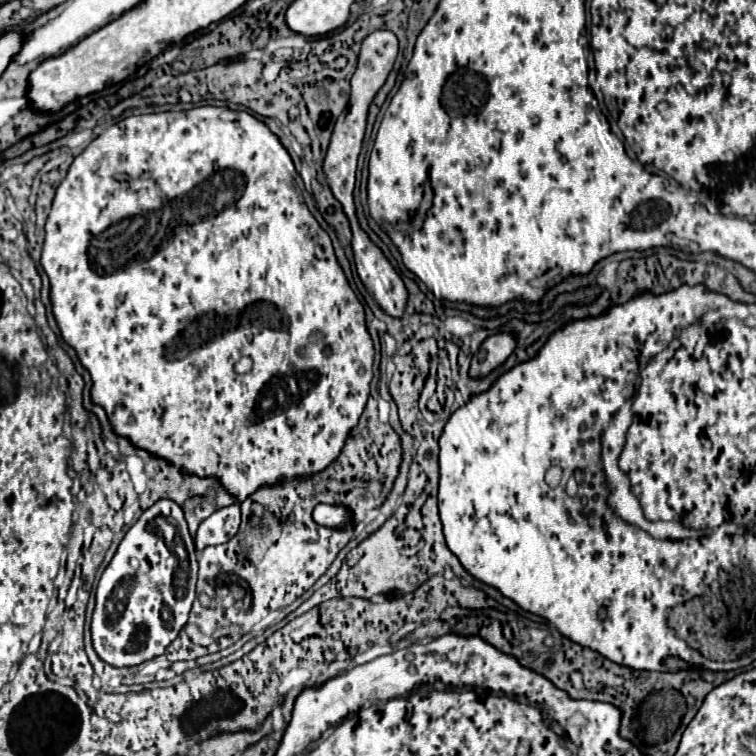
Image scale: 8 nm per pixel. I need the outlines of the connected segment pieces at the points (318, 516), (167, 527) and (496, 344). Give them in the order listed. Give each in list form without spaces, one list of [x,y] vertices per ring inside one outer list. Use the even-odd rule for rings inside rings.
[[[319,503],[315,507],[313,519],[319,525],[329,527],[329,529],[351,529],[351,523],[353,523],[349,509],[345,509],[341,505],[325,505],[325,503]]]
[[[171,499],[157,501],[145,509],[129,529],[115,557],[101,575],[91,621],[97,655],[115,667],[139,665],[161,655],[187,623],[187,615],[177,611],[191,609],[196,598],[197,579],[197,550],[194,538],[189,535],[183,509]]]
[[[495,333],[487,337],[471,361],[471,377],[483,377],[495,367],[499,367],[517,347],[517,337],[513,333]]]

